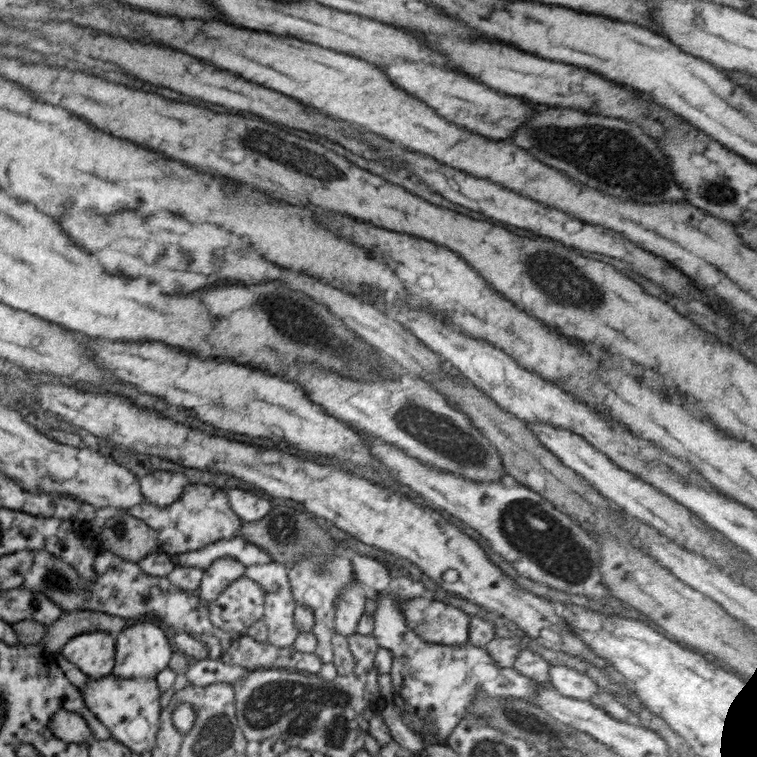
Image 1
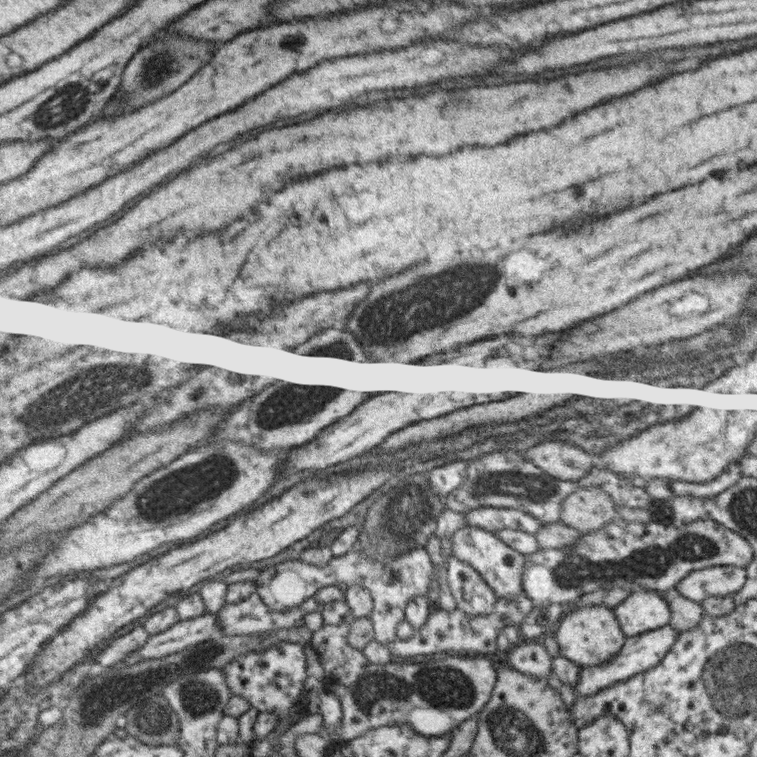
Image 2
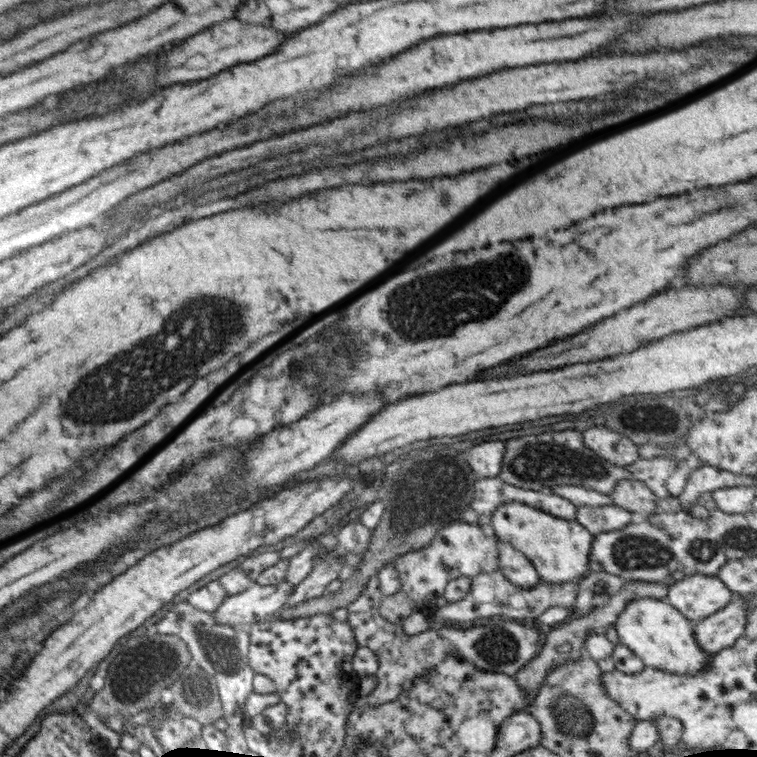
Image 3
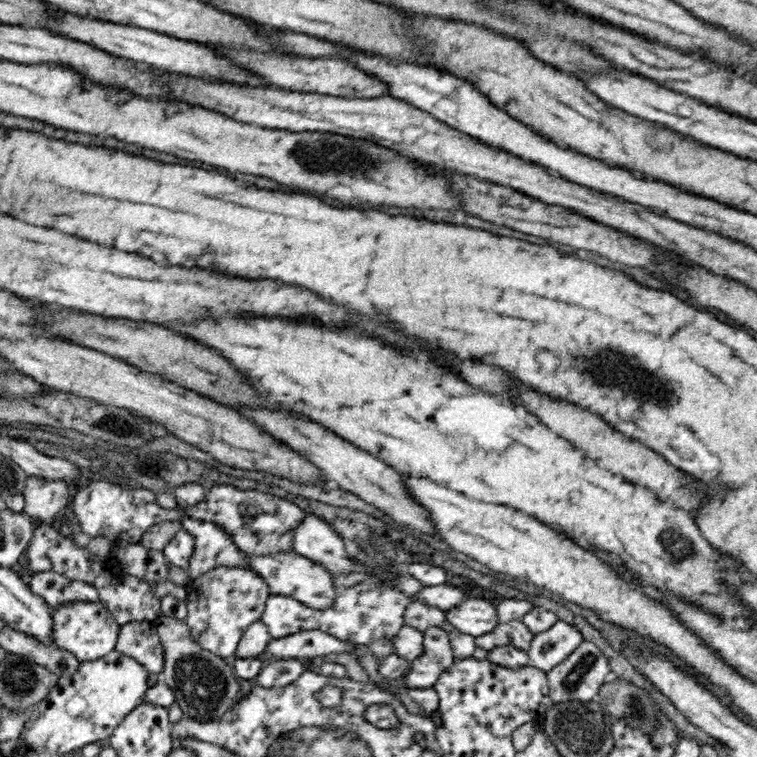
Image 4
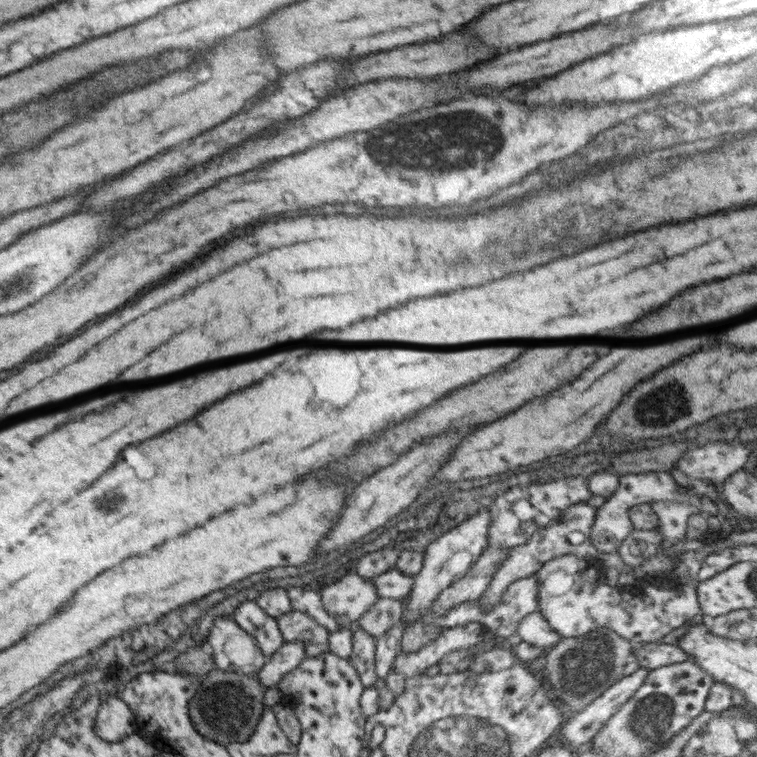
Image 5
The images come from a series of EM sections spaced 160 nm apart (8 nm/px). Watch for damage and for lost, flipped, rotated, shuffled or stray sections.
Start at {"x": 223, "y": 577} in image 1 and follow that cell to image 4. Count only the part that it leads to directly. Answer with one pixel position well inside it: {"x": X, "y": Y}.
{"x": 221, "y": 605}

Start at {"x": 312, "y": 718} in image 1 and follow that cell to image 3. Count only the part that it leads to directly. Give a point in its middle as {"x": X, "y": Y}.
{"x": 504, "y": 648}

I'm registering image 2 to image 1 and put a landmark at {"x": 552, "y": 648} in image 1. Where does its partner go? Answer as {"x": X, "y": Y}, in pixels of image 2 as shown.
{"x": 170, "y": 593}

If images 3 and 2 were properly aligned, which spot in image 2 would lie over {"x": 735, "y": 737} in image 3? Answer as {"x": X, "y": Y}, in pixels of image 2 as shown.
{"x": 678, "y": 745}

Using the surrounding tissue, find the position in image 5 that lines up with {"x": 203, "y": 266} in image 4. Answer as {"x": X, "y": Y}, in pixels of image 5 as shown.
{"x": 583, "y": 261}

